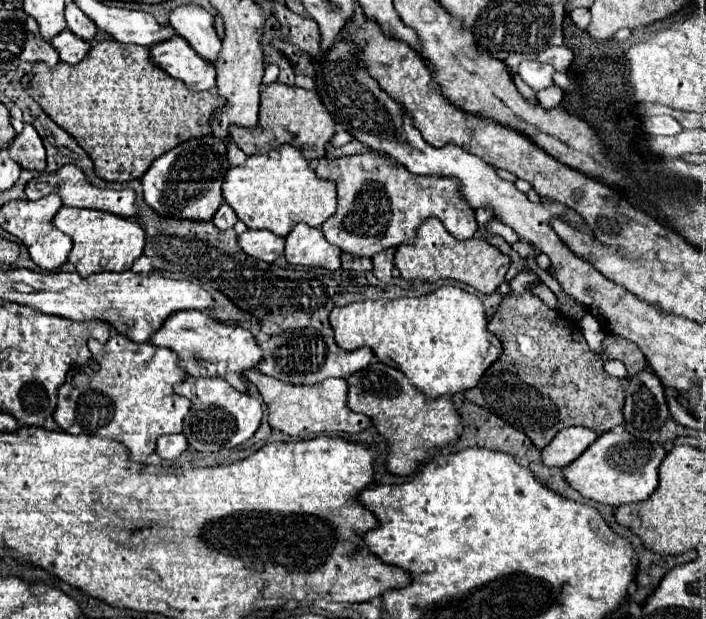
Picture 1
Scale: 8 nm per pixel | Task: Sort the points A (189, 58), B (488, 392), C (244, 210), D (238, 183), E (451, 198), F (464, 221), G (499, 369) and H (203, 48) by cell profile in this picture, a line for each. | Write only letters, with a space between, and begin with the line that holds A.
A
B G
C D
E F
H

